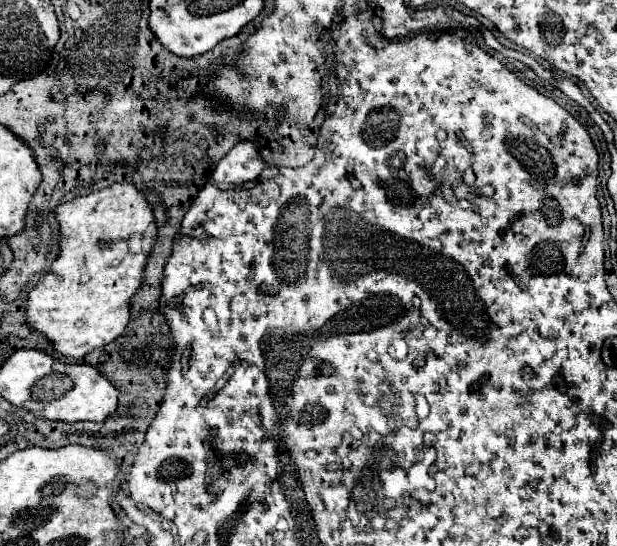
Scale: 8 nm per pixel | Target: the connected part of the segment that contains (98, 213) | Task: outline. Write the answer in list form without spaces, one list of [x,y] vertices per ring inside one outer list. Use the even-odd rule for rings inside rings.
[[[114,183],[96,193],[76,197],[64,205],[58,205],[56,219],[62,233],[60,255],[52,263],[50,273],[28,295],[28,325],[48,337],[58,353],[80,359],[94,349],[112,343],[118,335],[124,333],[130,321],[130,299],[142,287],[146,261],[156,243],[156,219],[144,191],[140,191],[134,183]],[[134,233],[142,233],[140,255],[132,253],[128,245],[128,239]]]

